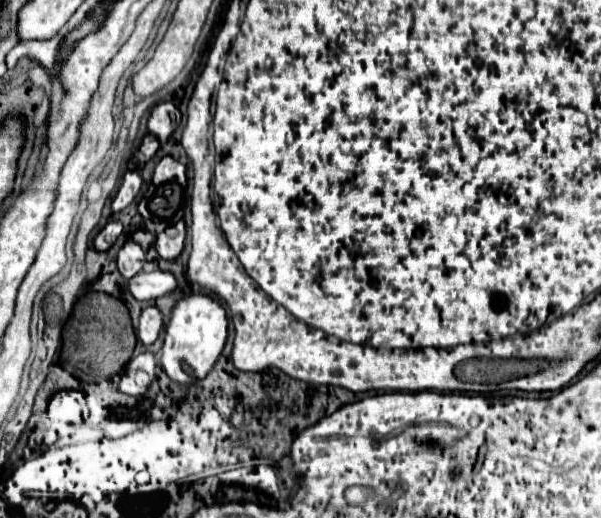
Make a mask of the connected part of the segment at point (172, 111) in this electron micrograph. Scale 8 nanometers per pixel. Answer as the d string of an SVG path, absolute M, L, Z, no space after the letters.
M170 103L158 105L158 107L154 107L154 111L150 115L148 131L164 143L170 139L174 129L180 125L180 119L182 119L182 113L178 111L178 107L174 107Z

